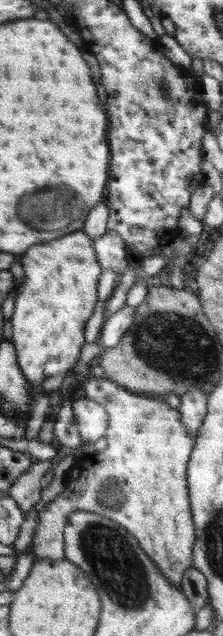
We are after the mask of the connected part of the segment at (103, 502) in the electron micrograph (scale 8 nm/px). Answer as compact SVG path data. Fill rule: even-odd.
M89 343L81 349L81 355L77 364L74 365L73 373L70 375L75 377L83 377L85 379L85 384L83 389L86 393L86 397L100 403L108 413L108 428L105 432L105 439L107 439L107 447L96 452L95 454L82 454L80 457L75 458L72 468L70 471L65 473L65 481L63 481L63 492L57 496L51 503L47 504L47 507L40 511L39 521L36 525L35 533L33 535L32 542L30 543L29 548L26 549L24 553L27 553L29 550L32 551L32 556L34 557L34 563L38 559L49 558L52 560L60 560L64 558L64 527L68 523L68 515L72 514L74 511L90 511L93 513L98 513L103 517L108 517L117 521L119 525L123 525L129 533L133 534L133 537L136 537L136 540L139 542L141 549L144 550L146 554L151 558L153 562L163 571L164 577L168 578L168 581L172 582L172 585L176 587L181 587L181 581L184 579L184 573L189 571L193 566L192 562L192 549L193 544L196 538L195 528L193 525L192 515L191 515L191 506L190 506L190 497L189 489L187 485L187 466L189 463L189 455L193 451L193 446L195 445L194 438L188 436L187 425L184 425L183 418L180 417L178 410L172 410L169 408L168 404L163 399L149 399L149 396L143 397L143 395L135 395L132 391L125 389L124 386L117 385L117 382L111 381L107 378L99 378L91 375L91 367L95 363L95 360L99 358L101 353L103 353L104 348L98 343Z

